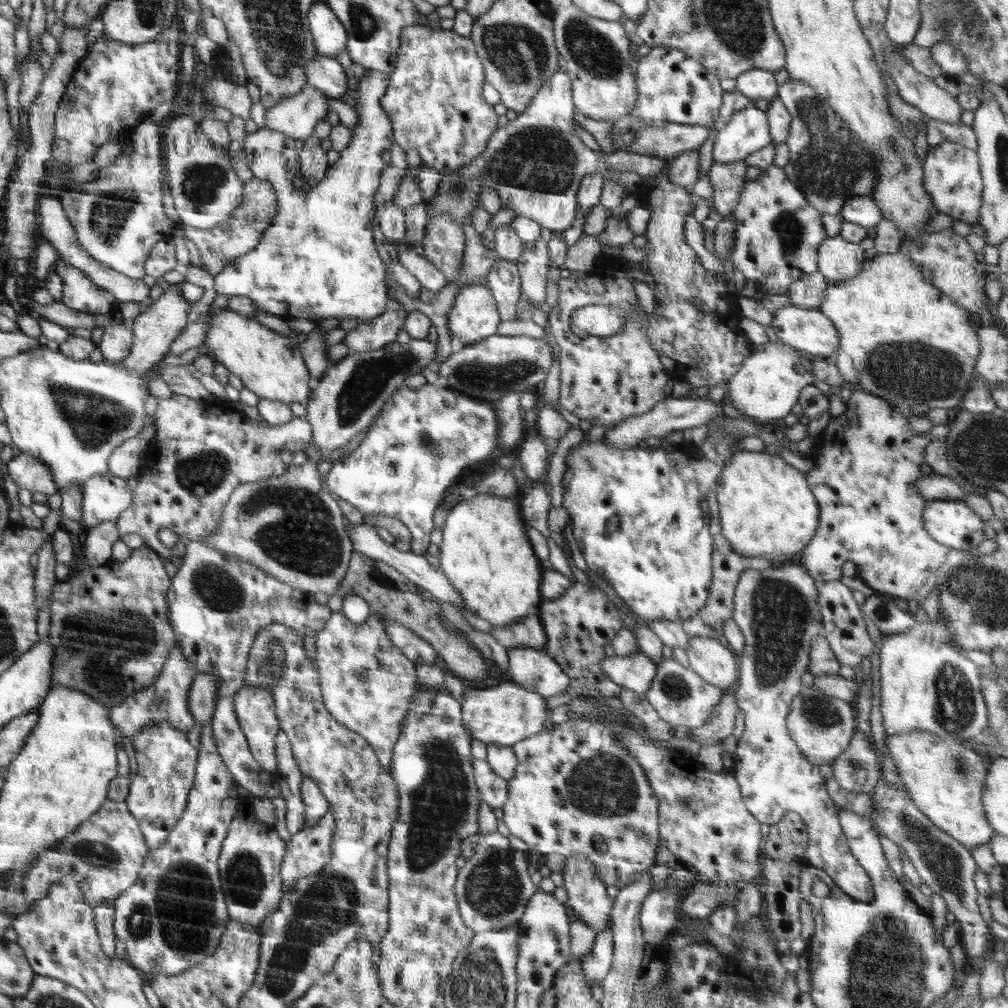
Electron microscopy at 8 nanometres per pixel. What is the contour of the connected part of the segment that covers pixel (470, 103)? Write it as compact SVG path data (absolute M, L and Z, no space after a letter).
M419 24L407 26L402 31L397 56L396 67L389 75L388 88L381 100L393 126L394 142L406 152L416 150L425 166L444 174L474 160L499 127L499 116L482 96L485 70L476 54L474 41L452 29L434 30Z

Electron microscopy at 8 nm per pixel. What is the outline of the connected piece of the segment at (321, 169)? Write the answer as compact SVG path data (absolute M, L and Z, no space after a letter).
M312 134L304 141L302 150L298 152L300 156L298 162L300 180L311 176L321 182L326 177L328 157L320 142L321 139Z

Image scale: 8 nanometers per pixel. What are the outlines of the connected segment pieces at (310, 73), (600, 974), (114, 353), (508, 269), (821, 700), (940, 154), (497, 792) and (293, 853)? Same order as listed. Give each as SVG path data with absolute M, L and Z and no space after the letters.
M316 55L306 65L307 85L313 86L329 98L340 99L348 94L348 79L344 68L334 57Z
M610 919L607 920L607 925L595 936L594 944L587 954L585 954L581 961L581 969L584 973L586 982L589 987L598 986L598 984L603 984L604 977L608 974L610 969L610 964L612 964L613 958L613 932L612 932L613 922Z
M129 324L104 327L103 341L97 345L104 356L104 361L119 364L131 354L134 343L134 333Z
M499 258L487 274L488 286L496 302L501 322L517 320L517 304L523 298L516 266L516 262Z
M822 692L812 698L796 694L791 702L786 722L788 734L802 752L804 760L818 766L832 764L850 746L857 726L850 702Z
M945 140L938 146L929 148L923 163L923 185L931 196L933 206L942 214L947 214L954 220L962 220L966 223L978 223L979 210L983 197L983 176L981 175L979 158L976 149L968 148L963 144Z
M473 760L473 774L481 801L494 809L502 809L508 800L508 782L496 775L484 760Z
M328 810L324 816L320 817L318 825L304 827L300 832L292 835L292 839L287 842L287 847L280 866L281 892L287 895L290 891L296 890L296 883L302 878L318 875L332 856L332 839L334 829L337 827L335 816L332 810Z

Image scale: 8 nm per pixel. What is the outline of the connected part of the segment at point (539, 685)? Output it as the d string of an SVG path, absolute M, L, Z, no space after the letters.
M511 648L507 679L523 686L526 690L536 691L540 696L558 696L564 694L570 679L561 671L560 665L534 648Z

